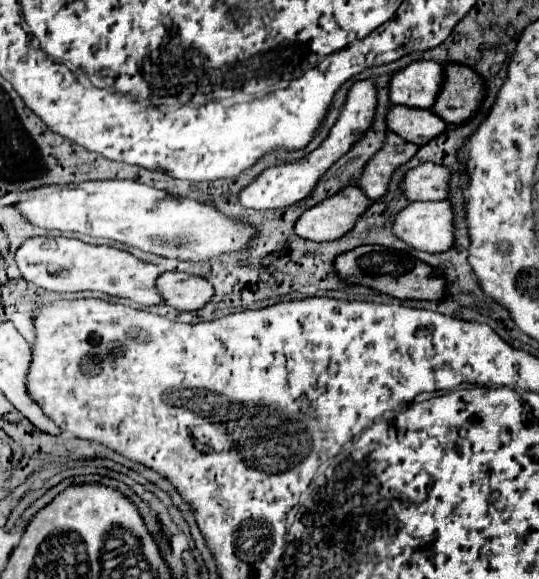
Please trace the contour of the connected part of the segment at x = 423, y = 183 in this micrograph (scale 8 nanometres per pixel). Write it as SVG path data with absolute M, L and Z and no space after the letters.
M420 164L402 180L404 194L414 200L446 200L450 196L450 170L442 164Z

